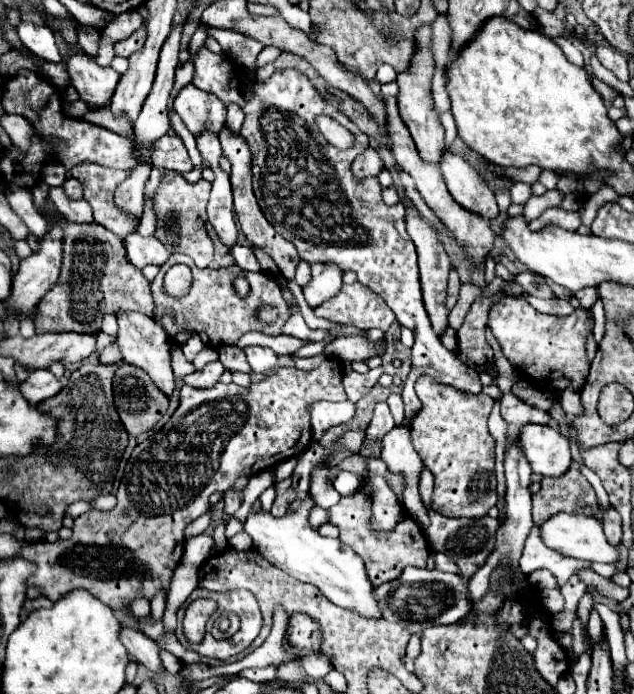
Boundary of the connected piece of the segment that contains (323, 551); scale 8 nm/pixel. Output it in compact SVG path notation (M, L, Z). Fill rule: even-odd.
M310 497L296 503L294 511L288 511L282 517L274 517L266 509L252 509L242 525L244 531L252 537L252 547L266 561L280 567L298 581L316 585L332 603L344 609L356 609L364 617L380 617L378 603L372 595L372 583L364 573L364 561L340 539L322 537L316 529L310 527L308 513L312 507L316 507L316 503Z

